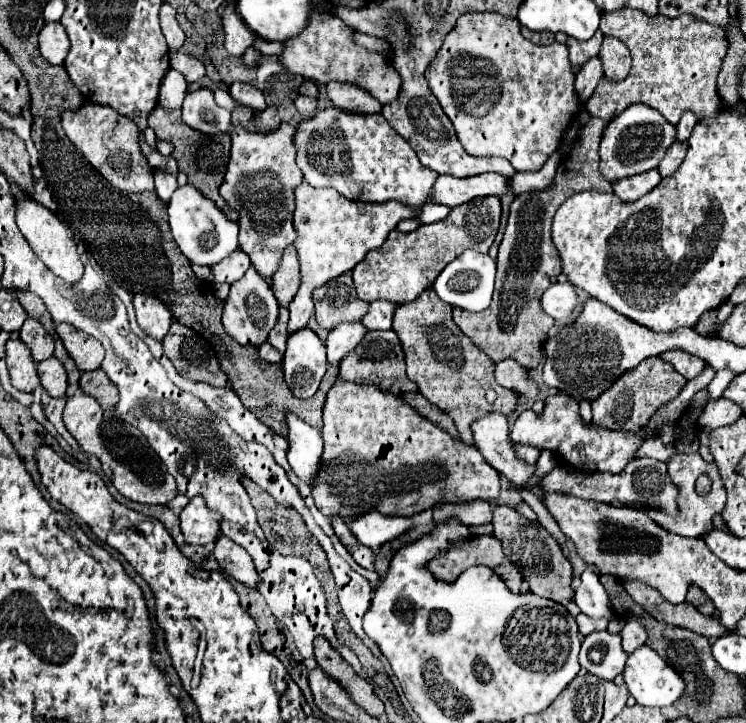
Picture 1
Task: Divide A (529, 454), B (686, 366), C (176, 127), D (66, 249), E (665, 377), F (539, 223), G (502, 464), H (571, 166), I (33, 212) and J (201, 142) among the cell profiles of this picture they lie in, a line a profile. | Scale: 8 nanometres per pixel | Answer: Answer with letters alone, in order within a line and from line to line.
A
B
C J
D I
E
F H
G

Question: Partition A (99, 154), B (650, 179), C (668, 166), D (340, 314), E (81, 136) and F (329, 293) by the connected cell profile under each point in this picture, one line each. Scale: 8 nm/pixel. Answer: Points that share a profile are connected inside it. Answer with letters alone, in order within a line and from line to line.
A E
B
C
D F

